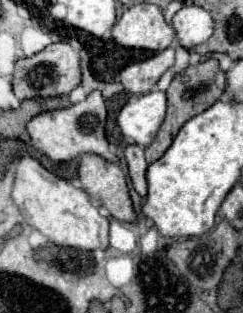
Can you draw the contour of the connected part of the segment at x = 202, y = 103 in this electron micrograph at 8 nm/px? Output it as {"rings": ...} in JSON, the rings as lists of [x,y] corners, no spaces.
{"rings":[[[214,57],[206,59],[206,61],[200,61],[198,65],[188,65],[182,73],[178,73],[168,91],[166,91],[166,97],[168,97],[168,113],[166,113],[166,119],[164,123],[160,125],[160,131],[156,133],[156,139],[146,147],[146,159],[148,163],[160,159],[164,155],[164,151],[170,147],[172,139],[176,137],[176,133],[180,131],[180,127],[192,119],[194,115],[206,111],[210,105],[214,105],[216,101],[220,101],[222,93],[224,93],[224,85],[226,85],[226,79],[224,79],[224,71],[220,71],[218,67],[218,61]]]}

